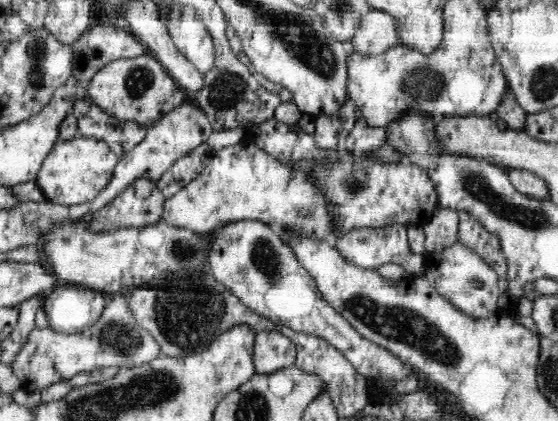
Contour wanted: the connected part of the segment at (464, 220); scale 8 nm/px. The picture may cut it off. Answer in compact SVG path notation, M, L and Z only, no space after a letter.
M464 210L456 212L459 217L457 239L460 243L464 243L464 246L471 247L476 254L480 254L480 258L492 266L499 279L506 279L508 264L506 264L506 256L500 246L500 238L490 233L490 230L486 230L482 222L470 212Z

